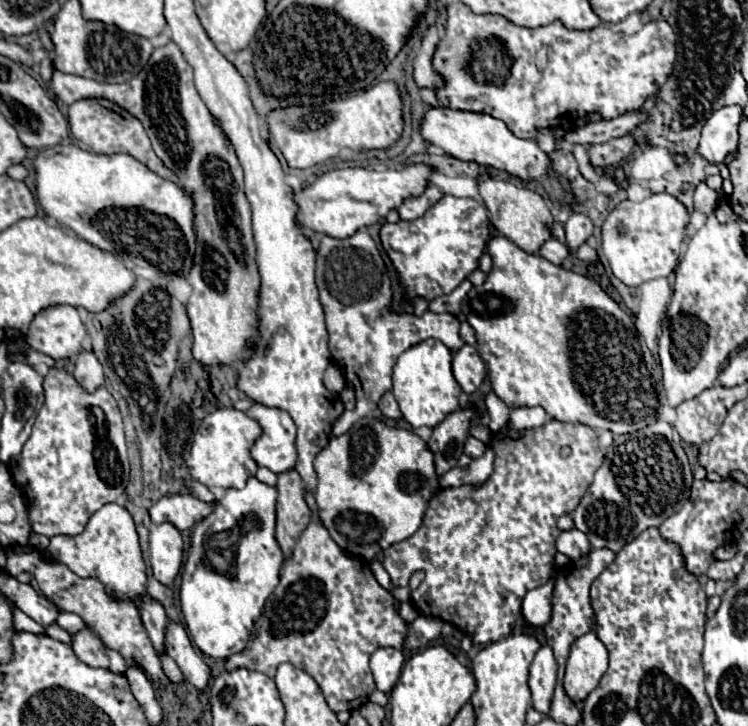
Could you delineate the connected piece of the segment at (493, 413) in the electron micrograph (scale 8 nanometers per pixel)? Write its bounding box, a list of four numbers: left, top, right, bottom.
[486,392,510,434]

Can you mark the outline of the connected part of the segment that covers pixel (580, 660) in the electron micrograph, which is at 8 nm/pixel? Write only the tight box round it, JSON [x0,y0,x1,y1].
[564,634,608,704]

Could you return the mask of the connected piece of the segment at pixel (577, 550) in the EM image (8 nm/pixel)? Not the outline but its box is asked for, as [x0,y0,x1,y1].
[556,528,592,560]

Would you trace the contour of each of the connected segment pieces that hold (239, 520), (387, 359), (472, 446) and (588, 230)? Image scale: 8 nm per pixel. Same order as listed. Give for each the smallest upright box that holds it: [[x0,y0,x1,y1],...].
[[180,478,284,658],[316,230,464,436],[464,436,486,458],[566,212,594,250]]

